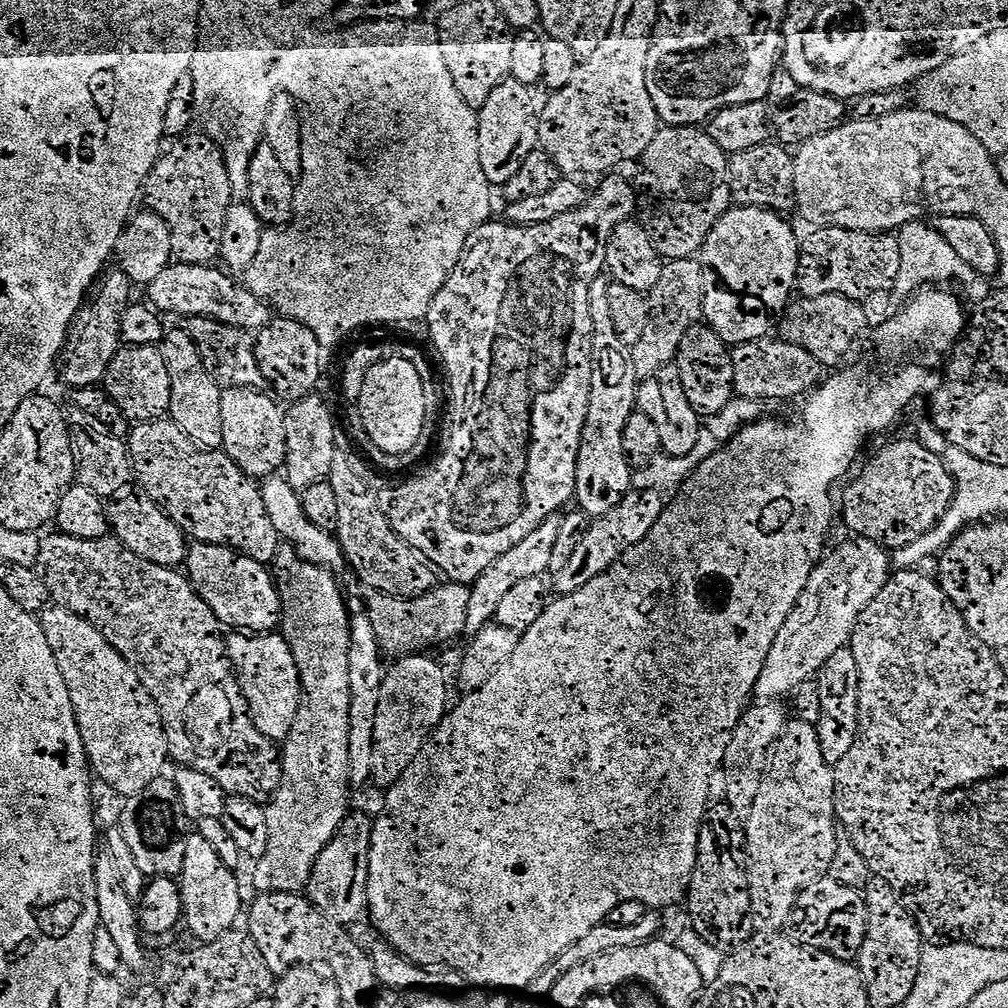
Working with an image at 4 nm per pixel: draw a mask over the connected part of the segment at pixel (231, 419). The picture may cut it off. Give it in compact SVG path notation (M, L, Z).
M228 386L220 393L222 451L249 478L271 476L284 463L284 412L271 398L267 391L258 388Z

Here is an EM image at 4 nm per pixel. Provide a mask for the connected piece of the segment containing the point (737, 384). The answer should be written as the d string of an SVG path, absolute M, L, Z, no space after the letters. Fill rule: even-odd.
M783 338L772 339L751 340L745 344L735 345L731 349L732 369L734 370L732 386L737 397L745 396L748 400L792 400L795 396L803 397L805 393L815 388L821 379L822 365L806 350L802 350L802 346L792 344Z

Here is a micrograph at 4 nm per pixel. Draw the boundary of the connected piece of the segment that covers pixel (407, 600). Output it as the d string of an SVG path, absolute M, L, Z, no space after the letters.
M444 582L439 586L431 588L426 594L421 596L391 596L382 590L364 588L362 599L364 611L367 612L370 626L374 628L374 636L381 653L393 652L393 657L399 658L409 654L420 654L431 644L444 644L447 640L452 640L456 635L464 632L466 618L468 617L469 589L456 582Z

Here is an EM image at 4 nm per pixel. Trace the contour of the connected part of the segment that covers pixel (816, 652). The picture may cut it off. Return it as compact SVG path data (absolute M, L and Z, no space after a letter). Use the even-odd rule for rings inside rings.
M852 538L849 544L842 545L837 552L826 556L813 567L806 586L796 599L786 622L782 622L782 626L777 630L756 679L757 693L791 694L798 682L813 679L826 662L826 658L830 658L830 654L836 653L851 641L860 613L890 579L889 553L873 540Z

